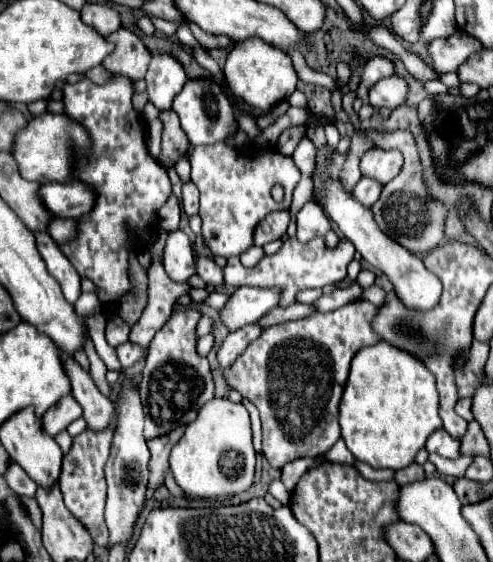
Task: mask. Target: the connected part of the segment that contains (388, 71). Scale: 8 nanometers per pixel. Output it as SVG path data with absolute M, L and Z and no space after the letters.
M373 56L367 60L367 64L363 66L363 74L361 74L361 84L356 90L356 96L360 98L364 104L368 104L368 93L375 82L379 82L385 76L395 74L395 66L391 60L387 60L385 56Z

